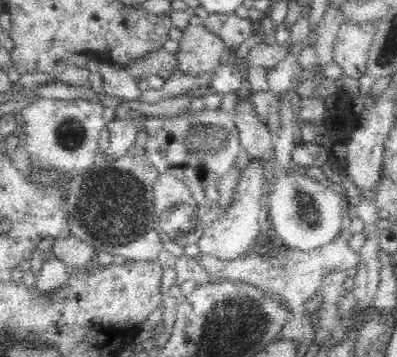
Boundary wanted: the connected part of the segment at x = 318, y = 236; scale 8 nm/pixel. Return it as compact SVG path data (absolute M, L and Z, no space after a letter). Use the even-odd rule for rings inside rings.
M292 172L290 174L279 173L271 185L263 187L263 191L268 188L270 197L266 199L270 206L270 216L272 216L272 225L276 231L278 238L282 240L285 248L296 249L302 251L310 251L327 245L333 241L345 228L347 219L343 213L343 207L340 204L340 194L330 191L328 186L319 183L310 178L306 178L303 172Z

